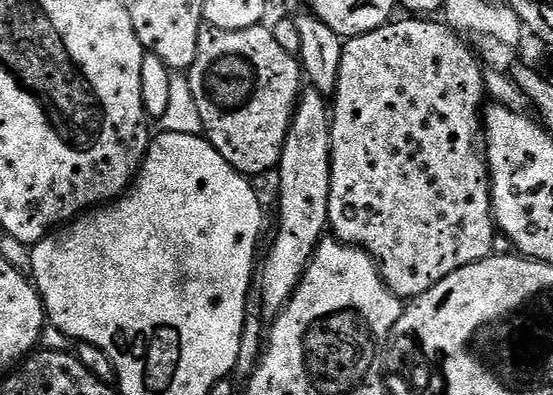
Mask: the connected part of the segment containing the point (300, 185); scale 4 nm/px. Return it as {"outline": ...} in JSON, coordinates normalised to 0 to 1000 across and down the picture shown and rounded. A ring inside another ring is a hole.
{"outline":[[[544,228],[542,253],[535,258],[535,284],[528,289],[524,327],[517,337],[503,425],[506,567],[499,575],[499,597],[494,600],[485,638],[479,646],[476,638],[474,663],[467,676],[468,785],[479,810],[495,810],[514,785],[542,719],[542,704],[550,699],[571,623],[595,582],[599,405],[600,316],[595,253],[568,228]]]}

